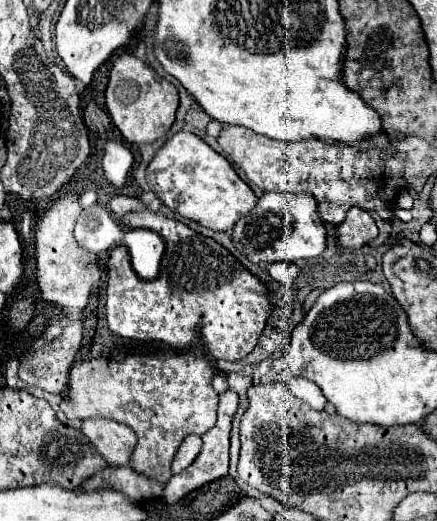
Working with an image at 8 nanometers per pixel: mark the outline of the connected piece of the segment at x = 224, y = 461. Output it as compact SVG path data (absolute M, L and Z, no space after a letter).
M224 391L220 395L220 403L218 403L218 423L202 437L204 439L204 447L200 451L200 455L196 457L196 461L186 467L182 473L174 475L168 485L164 487L162 491L162 499L170 505L176 505L182 497L186 497L188 493L200 489L202 485L208 485L210 481L216 481L224 475L228 475L228 449L230 449L230 429L232 429L232 419L234 419L234 413L238 409L238 393L234 391Z

